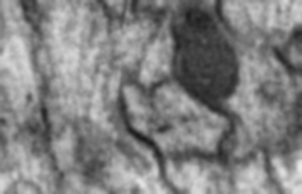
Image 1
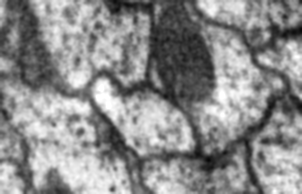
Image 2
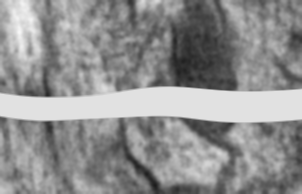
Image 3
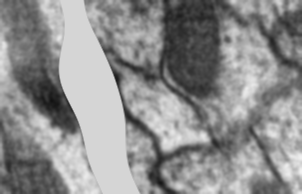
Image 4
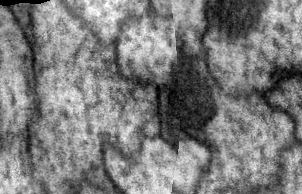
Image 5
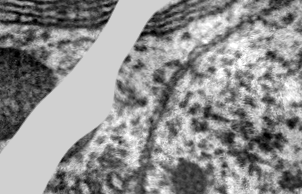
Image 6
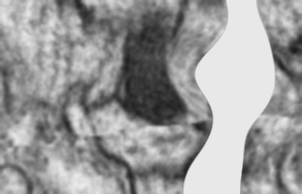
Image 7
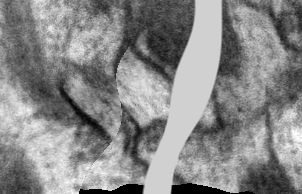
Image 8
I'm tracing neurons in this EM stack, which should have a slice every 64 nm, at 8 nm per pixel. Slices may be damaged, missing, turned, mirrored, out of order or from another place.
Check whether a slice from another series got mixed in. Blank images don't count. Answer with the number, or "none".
6

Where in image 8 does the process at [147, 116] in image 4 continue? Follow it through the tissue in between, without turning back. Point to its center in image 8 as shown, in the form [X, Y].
[144, 94]

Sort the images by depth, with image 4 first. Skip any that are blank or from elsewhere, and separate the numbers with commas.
4, 8, 2, 7, 1, 3, 5

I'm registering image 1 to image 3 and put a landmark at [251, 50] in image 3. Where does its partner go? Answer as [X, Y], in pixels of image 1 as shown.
[253, 49]

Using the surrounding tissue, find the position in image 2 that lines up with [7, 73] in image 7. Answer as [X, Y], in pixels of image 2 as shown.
[25, 67]

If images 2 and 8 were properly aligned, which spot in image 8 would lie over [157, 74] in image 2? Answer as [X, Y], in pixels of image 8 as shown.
[146, 44]

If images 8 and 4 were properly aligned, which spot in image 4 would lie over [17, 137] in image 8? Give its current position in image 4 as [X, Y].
[40, 148]

